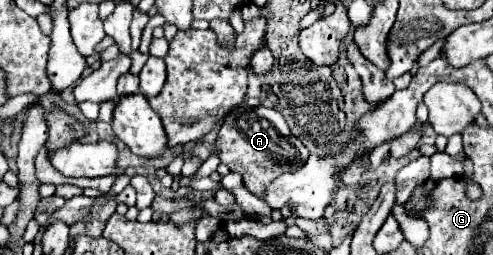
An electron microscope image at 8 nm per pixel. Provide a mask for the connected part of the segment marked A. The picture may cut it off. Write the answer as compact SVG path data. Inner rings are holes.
M244 107L244 109L236 109L232 111L220 131L218 131L218 139L216 139L216 149L220 159L236 173L242 175L244 185L256 195L260 197L260 193L264 191L266 185L270 185L278 175L286 173L286 171L296 171L304 165L304 161L308 159L308 149L302 145L302 141L298 141L280 111L276 109L268 109L268 107Z

